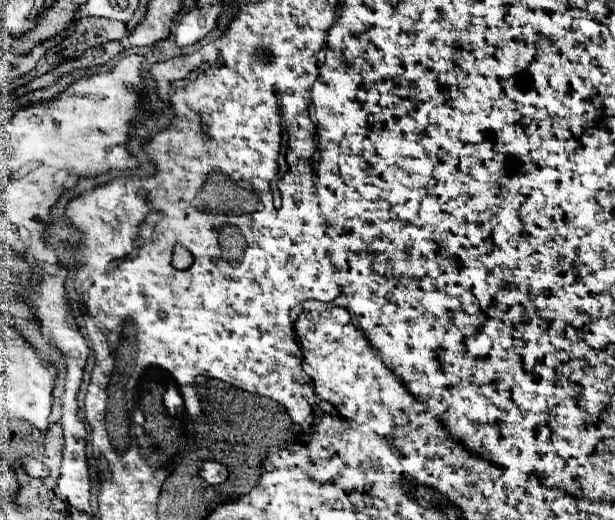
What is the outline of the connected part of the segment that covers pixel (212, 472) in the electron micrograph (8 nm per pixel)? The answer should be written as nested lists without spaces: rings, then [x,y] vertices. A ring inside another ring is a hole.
[[[204,459],[200,461],[200,477],[210,478],[210,485],[218,485],[222,481],[226,481],[230,477],[228,467],[222,461],[214,461],[214,459]]]

